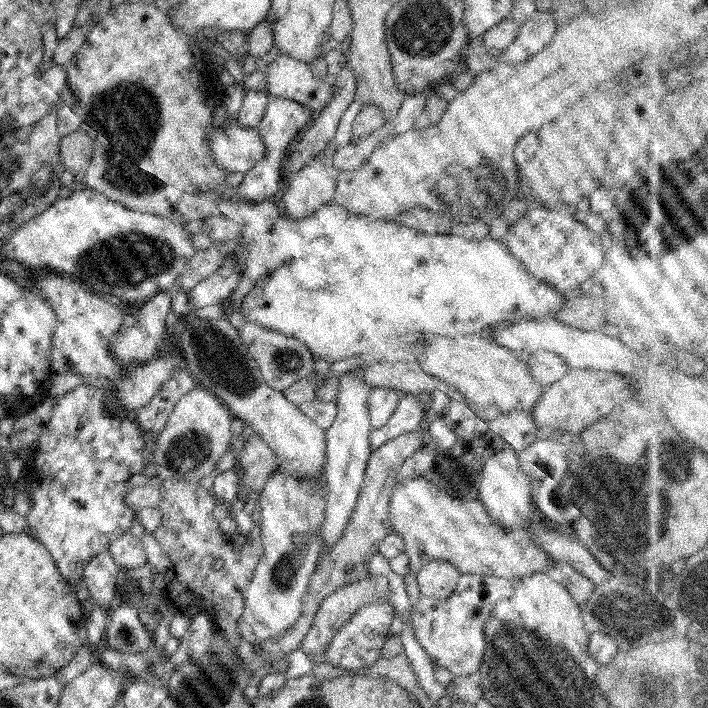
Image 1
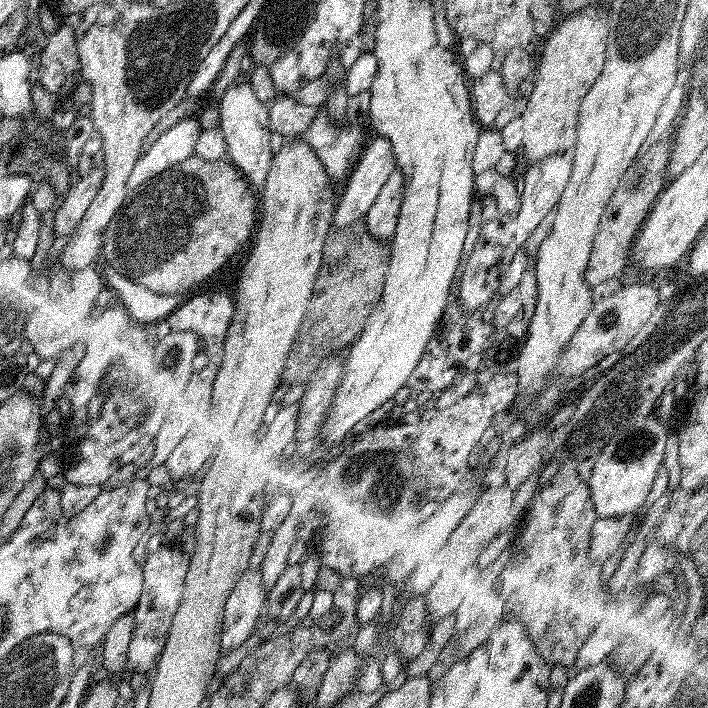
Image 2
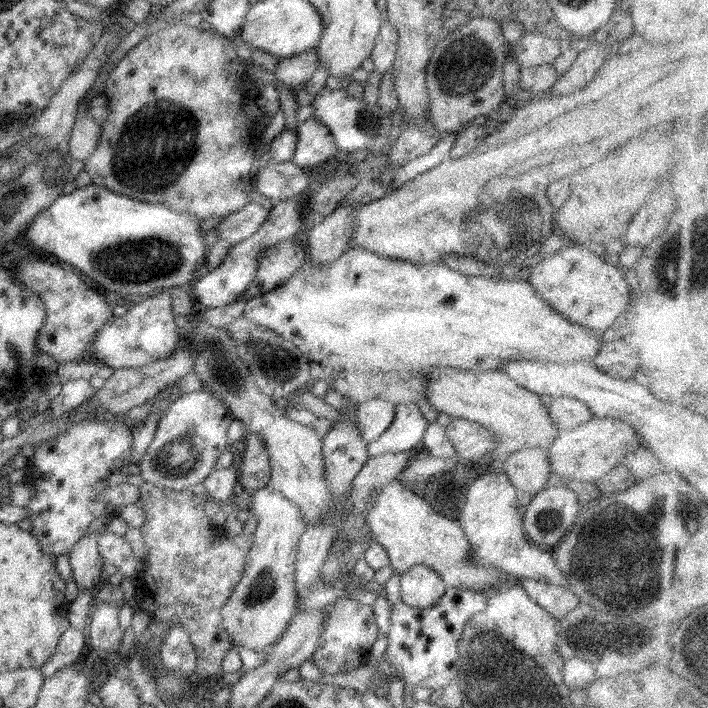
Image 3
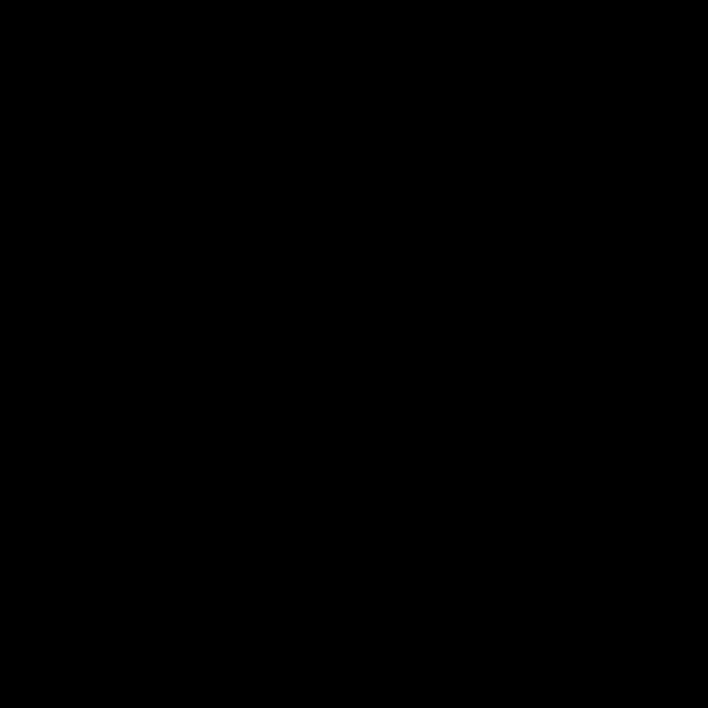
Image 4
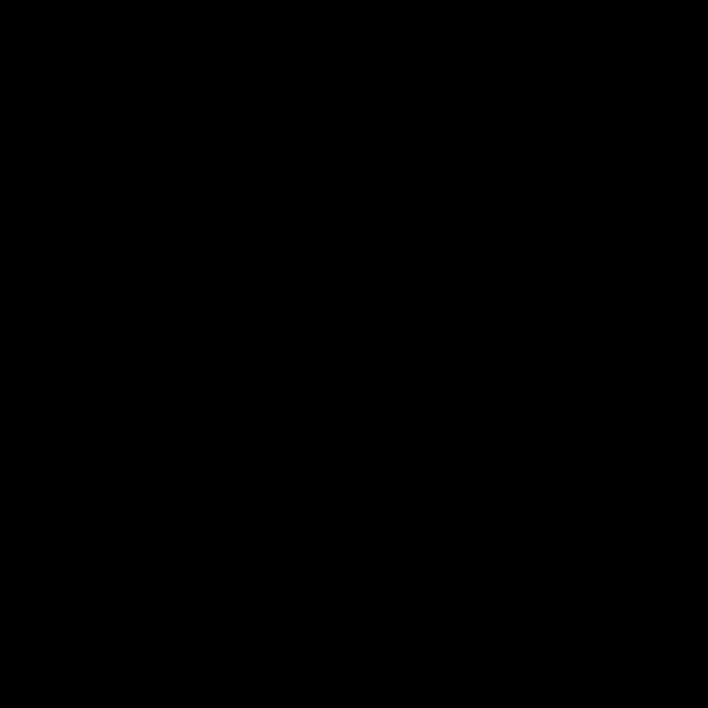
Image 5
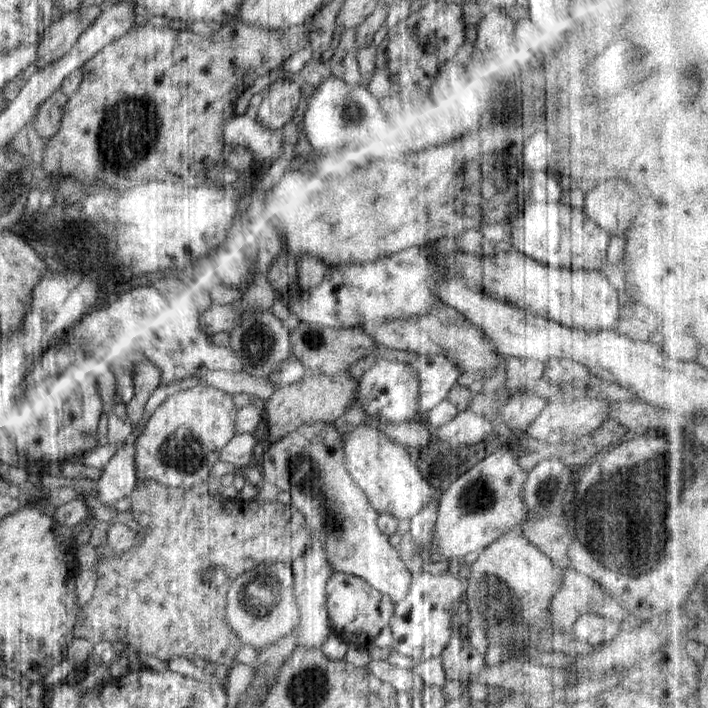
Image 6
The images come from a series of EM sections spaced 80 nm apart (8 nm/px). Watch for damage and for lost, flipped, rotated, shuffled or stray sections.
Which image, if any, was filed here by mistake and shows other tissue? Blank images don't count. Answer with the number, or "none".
2

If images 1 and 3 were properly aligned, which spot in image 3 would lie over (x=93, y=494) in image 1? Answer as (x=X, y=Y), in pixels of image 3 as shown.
(x=83, y=490)

